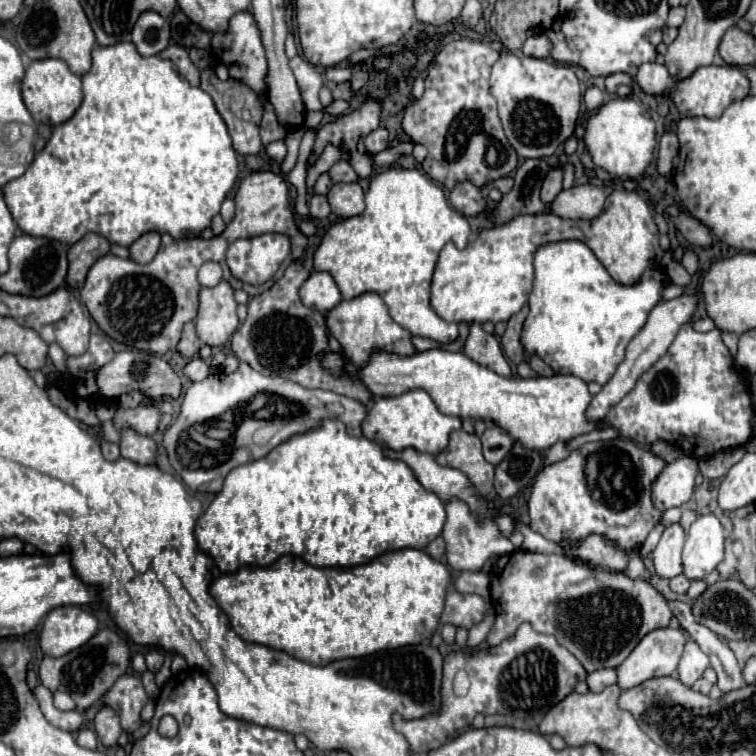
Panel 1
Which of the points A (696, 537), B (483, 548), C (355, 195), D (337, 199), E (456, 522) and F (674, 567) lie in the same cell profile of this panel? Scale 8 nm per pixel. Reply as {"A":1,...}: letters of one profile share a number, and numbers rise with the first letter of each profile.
{"A":1,"B":2,"C":3,"D":3,"E":2,"F":4}

